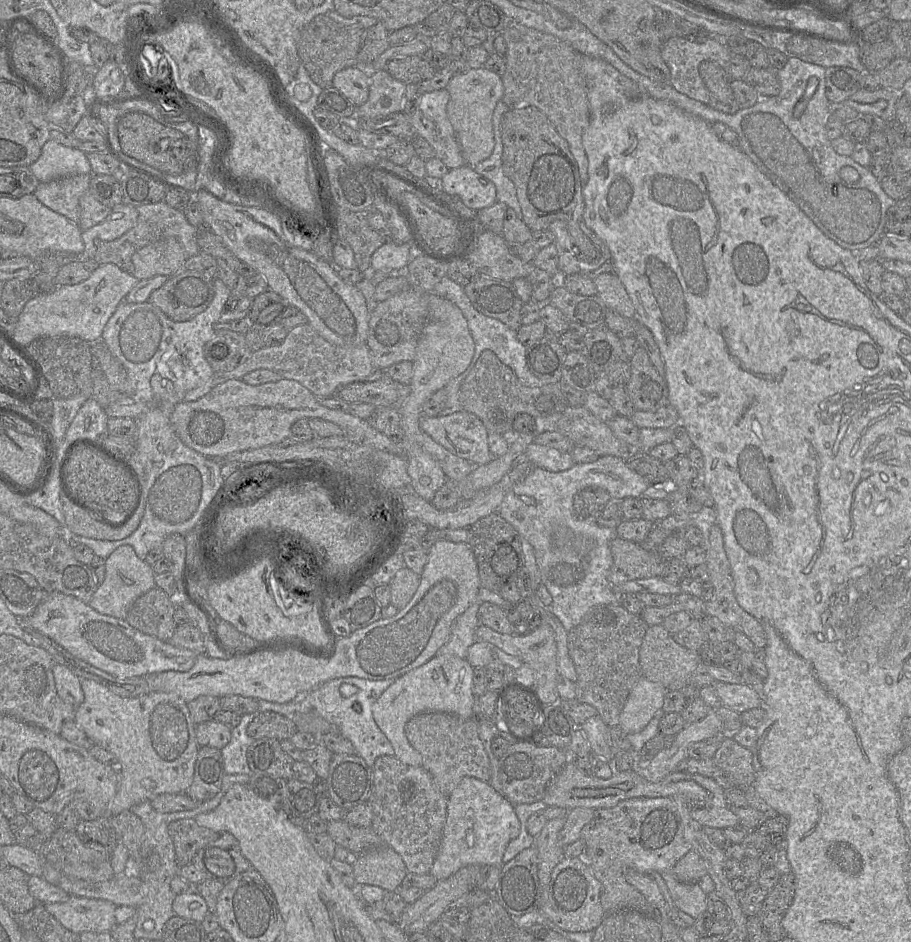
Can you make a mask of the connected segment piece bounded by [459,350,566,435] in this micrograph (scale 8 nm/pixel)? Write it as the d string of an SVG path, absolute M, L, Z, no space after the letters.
M483 351L475 366L461 384L459 402L463 410L476 415L487 432L500 435L513 429L518 414L526 413L534 418L561 415L566 409L561 382L541 387L527 387L520 383L515 373L503 364L492 351Z

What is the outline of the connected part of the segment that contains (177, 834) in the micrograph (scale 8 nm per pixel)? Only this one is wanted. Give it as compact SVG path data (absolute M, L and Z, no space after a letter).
M194 818L172 821L168 825L168 833L179 867L192 863L193 857L202 847L217 839L217 832L200 826Z

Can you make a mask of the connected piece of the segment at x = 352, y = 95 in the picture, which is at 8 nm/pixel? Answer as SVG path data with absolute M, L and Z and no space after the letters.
M351 66L337 72L332 86L345 95L355 107L368 98L369 71L360 66Z

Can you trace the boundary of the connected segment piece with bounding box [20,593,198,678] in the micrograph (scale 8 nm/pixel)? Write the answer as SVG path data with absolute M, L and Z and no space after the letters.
M48 593L30 617L20 620L74 657L118 678L144 677L163 671L186 672L198 656L134 629L125 619L100 614L89 604L62 593Z

